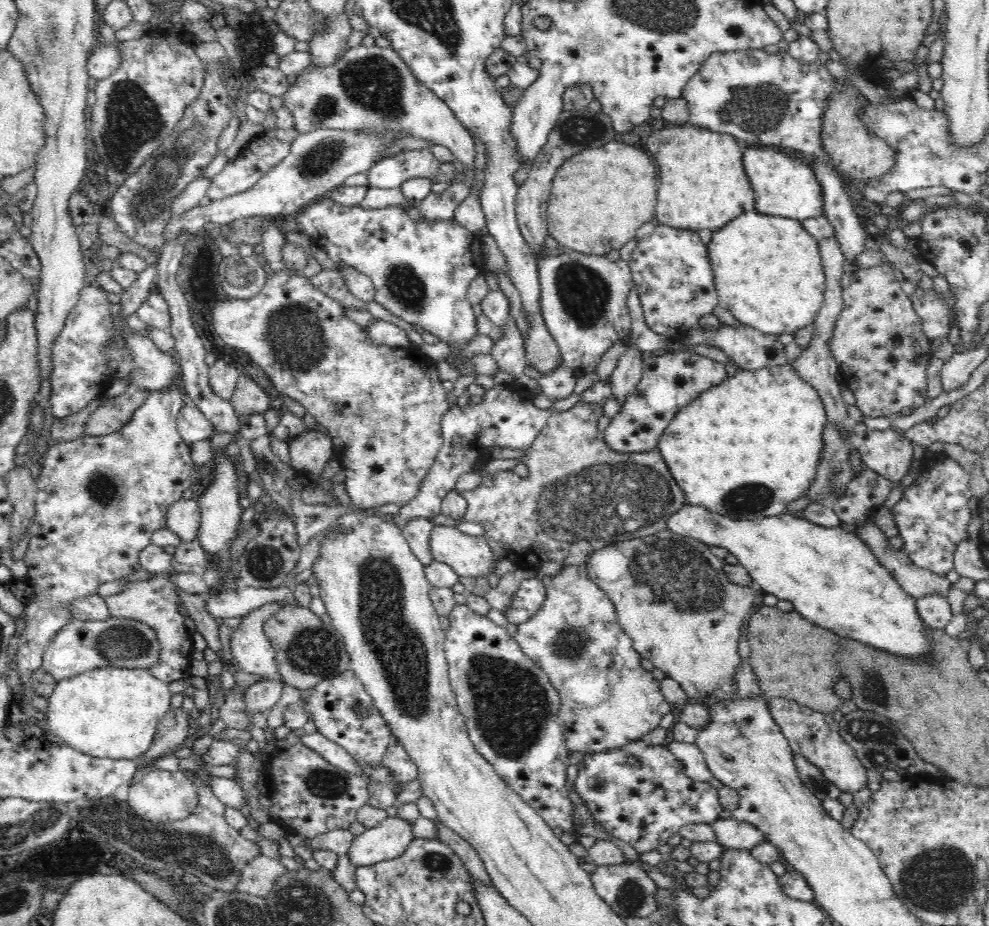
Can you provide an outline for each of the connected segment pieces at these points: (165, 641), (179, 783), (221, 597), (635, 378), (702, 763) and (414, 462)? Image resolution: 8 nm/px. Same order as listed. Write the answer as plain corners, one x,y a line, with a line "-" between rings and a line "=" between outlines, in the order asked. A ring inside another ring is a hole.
168,573
155,575
149,581
137,581
131,588
114,596
108,596
104,600
108,604
110,614
114,618
132,618
145,622
156,630
161,644
159,661
149,671
164,682
191,677
190,661
193,654
191,631
184,626
184,617
178,613
176,604
179,601
175,586
166,577
=
176,768
154,770
129,788
128,804
140,819
154,824
168,824
188,818
198,806
198,786
=
245,587
236,594
210,593
211,596
206,602
206,609
212,617
232,618
232,616
246,616
264,607
268,602
296,604
293,590
289,588
258,589
=
628,344
628,350
619,358
609,381
612,391
611,396
614,397
618,403
620,403
620,408
625,403
625,400
628,398
630,392
632,392
632,390
634,390
636,385
640,382
642,378
643,364
644,361
642,360
642,351
631,347
=
671,741
668,746
670,752
680,761
682,771
687,777
707,783
715,777
708,768
704,753
696,743
688,744
=
288,269
280,270
280,272
272,271
267,274
262,290
252,298
226,297
222,302
216,302
212,309
212,320
215,333
228,346
247,353
251,360
268,375
277,392
299,402
306,411
316,417
320,426
328,429
327,434
331,436
334,443
334,457
342,465
341,478
354,508
367,510
390,503
394,503
400,508
416,497
416,494
420,491
424,476
427,475
428,470
431,470
432,464
435,462
435,458
443,444
441,422
443,416
451,407
448,405
448,399
446,398
447,392
442,387
443,380
438,377
438,372
436,371
436,361
427,359
418,348
407,347
403,351
399,351
394,346
377,344
377,342
369,338
366,328
354,322
348,315
346,308
339,301
314,287
306,276
298,275

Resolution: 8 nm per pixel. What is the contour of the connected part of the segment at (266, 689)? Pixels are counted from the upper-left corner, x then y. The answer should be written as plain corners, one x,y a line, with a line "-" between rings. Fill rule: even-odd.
257,681
250,685
243,694
246,703
247,727
246,731
254,727
252,720
254,714
270,712
281,698
283,693
282,683
270,681

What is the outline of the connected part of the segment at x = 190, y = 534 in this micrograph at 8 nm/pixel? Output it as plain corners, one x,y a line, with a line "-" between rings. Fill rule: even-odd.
196,499
180,500
170,506
167,528
178,534
182,541
193,542
197,539
201,524
201,511

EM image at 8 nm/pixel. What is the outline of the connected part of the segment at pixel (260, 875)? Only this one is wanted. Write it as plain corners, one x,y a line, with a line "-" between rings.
261,854
246,865
237,890
266,898
280,878
288,872
290,871
280,861

